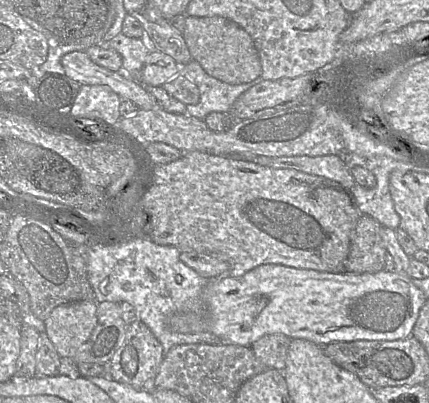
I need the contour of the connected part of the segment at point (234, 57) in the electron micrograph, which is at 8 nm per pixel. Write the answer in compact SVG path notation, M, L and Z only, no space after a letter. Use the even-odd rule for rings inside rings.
M187 16L183 37L190 54L210 76L229 84L251 82L262 74L260 57L248 32L234 21L221 17Z

